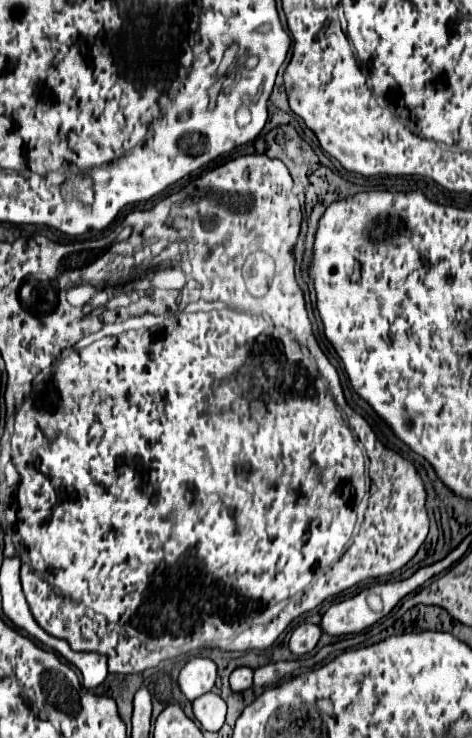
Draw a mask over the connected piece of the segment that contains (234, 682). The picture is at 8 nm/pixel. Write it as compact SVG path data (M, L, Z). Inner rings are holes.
M246 666L236 668L236 670L232 672L232 676L230 676L230 686L232 686L232 690L234 690L234 692L242 692L242 690L250 688L250 686L252 686L252 674L254 674L252 668L246 668Z

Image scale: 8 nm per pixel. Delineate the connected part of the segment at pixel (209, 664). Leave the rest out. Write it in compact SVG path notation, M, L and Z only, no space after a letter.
M192 658L180 672L178 684L188 700L210 692L216 682L216 664L210 658Z

